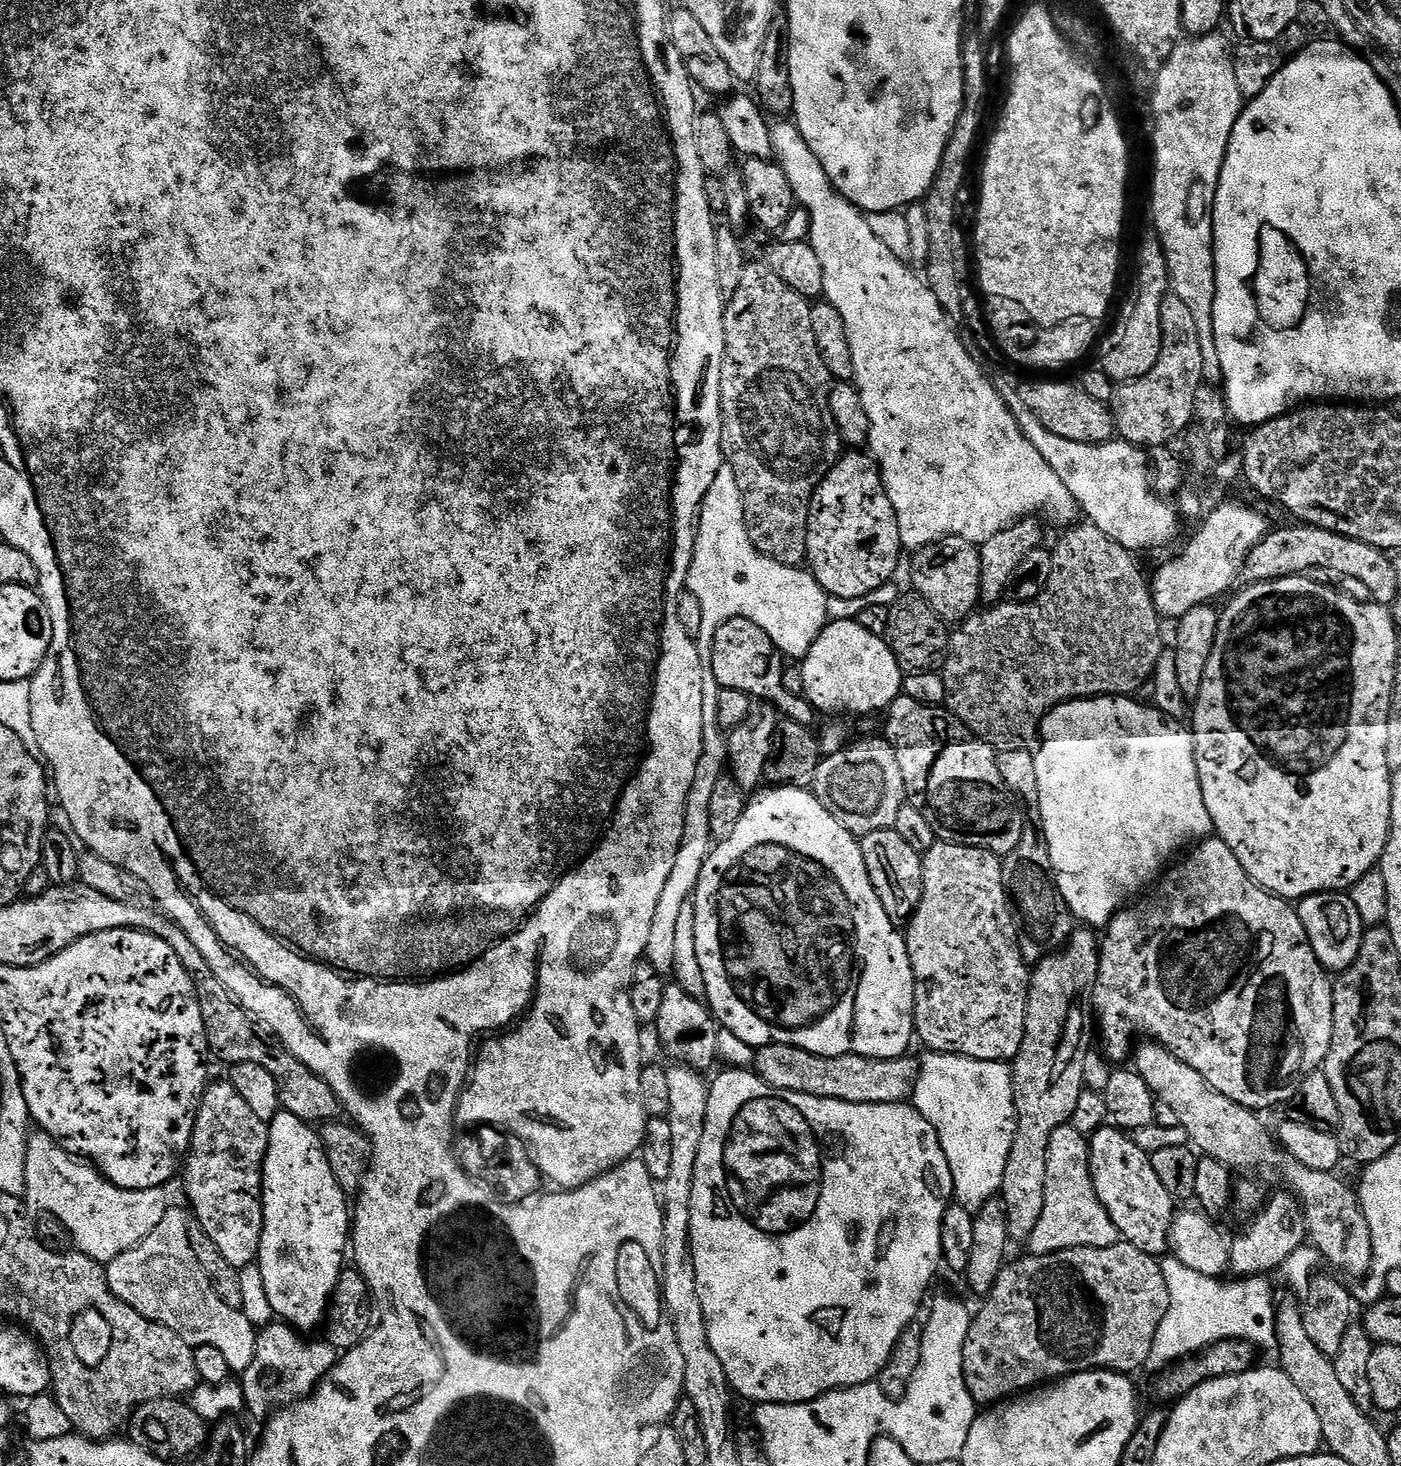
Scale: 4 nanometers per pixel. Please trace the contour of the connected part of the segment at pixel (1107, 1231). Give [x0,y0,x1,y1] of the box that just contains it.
[1026,1122,1122,1256]

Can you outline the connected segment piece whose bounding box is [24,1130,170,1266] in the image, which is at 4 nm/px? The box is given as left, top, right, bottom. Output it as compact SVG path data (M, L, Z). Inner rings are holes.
M39 1130L33 1131L28 1138L26 1150L26 1204L29 1209L37 1208L40 1212L49 1212L66 1231L72 1235L75 1251L86 1254L91 1260L107 1266L118 1254L133 1248L158 1222L162 1214L170 1207L167 1191L164 1188L150 1190L126 1190L114 1186L100 1173L99 1168L83 1159L74 1158L65 1148L61 1148L50 1134Z

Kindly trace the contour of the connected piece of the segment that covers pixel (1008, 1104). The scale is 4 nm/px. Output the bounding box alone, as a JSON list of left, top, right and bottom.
[910,1052,1016,1214]

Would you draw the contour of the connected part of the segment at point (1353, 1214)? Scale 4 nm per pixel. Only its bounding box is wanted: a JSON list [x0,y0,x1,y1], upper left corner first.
[1134,1042,1374,1277]

